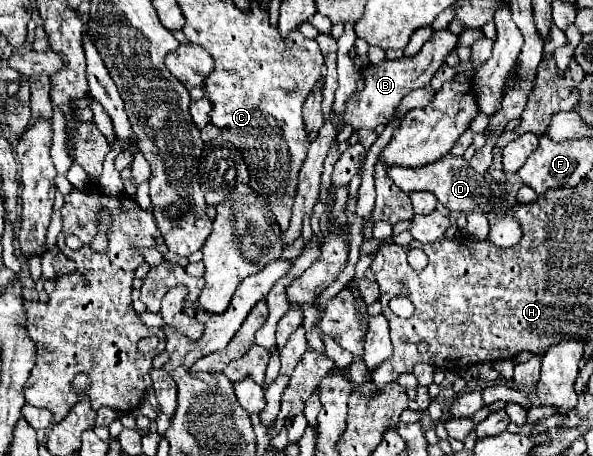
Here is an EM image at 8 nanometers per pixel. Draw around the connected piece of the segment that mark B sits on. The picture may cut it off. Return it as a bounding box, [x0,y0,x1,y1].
[343,30,457,130]

